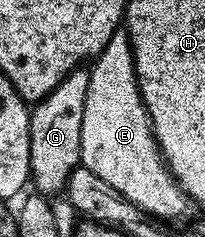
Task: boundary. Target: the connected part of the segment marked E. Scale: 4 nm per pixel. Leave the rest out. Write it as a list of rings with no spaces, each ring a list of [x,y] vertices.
[[[119,28],[89,67],[88,98],[84,100],[84,128],[80,128],[81,165],[112,184],[132,204],[157,220],[182,218],[188,199],[158,150],[154,129],[140,96],[130,37]]]

